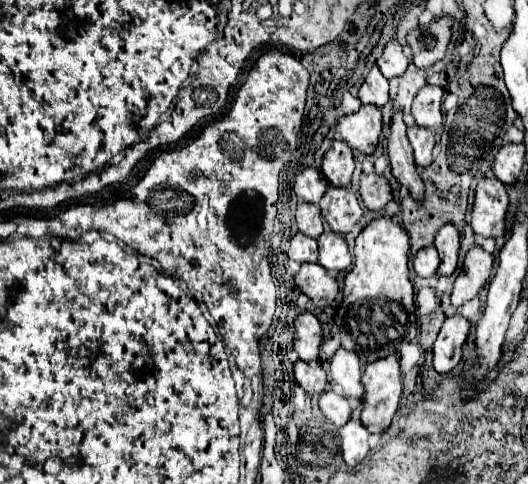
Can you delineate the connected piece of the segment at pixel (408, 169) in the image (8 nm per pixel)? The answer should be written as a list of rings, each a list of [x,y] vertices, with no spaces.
[[[397,109],[391,117],[391,131],[387,137],[391,171],[393,171],[393,177],[399,181],[399,185],[405,187],[415,201],[423,201],[425,199],[425,185],[423,185],[421,175],[417,173],[415,161],[413,161],[413,149],[407,141],[405,127],[407,125],[403,121],[403,111]]]

